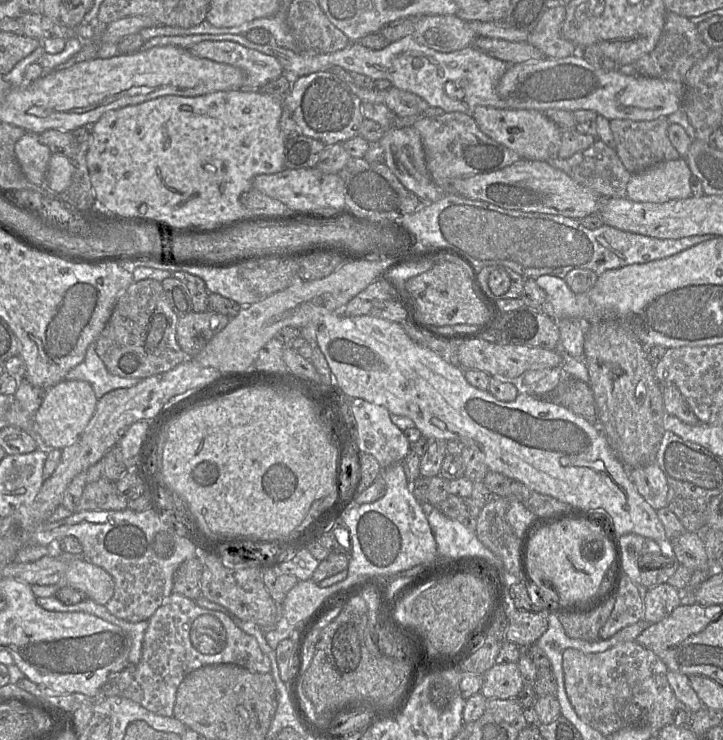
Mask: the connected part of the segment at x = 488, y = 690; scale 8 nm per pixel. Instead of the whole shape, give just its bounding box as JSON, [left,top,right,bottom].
[480,663,524,699]

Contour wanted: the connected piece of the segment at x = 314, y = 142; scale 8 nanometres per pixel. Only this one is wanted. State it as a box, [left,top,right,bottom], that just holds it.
[284,135,326,169]

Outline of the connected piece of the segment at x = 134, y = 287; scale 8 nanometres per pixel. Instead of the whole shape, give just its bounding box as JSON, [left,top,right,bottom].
[95,279,187,380]

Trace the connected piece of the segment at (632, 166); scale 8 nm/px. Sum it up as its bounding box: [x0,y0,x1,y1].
[610,118,681,173]

